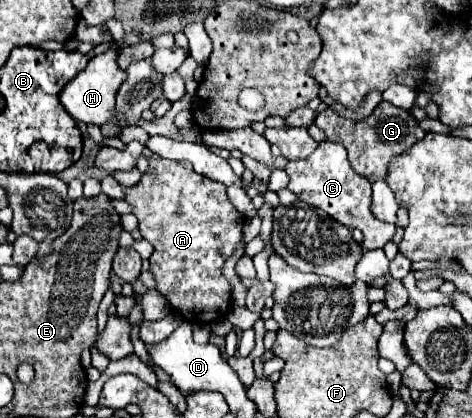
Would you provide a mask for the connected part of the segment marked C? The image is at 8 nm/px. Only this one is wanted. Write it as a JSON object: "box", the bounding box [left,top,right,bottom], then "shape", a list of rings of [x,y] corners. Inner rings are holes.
{"box":[285,141,395,249],"shape":[[[323,141],[319,147],[305,159],[289,161],[285,167],[289,175],[289,191],[293,191],[301,201],[323,209],[335,221],[343,223],[349,229],[359,229],[363,233],[363,249],[381,249],[395,235],[395,225],[377,221],[371,215],[371,183],[355,173],[347,161],[347,151],[339,143]]]}

